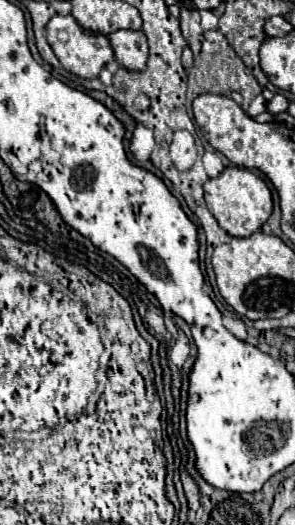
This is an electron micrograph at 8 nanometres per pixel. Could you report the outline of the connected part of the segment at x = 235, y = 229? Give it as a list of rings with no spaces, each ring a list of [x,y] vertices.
[[[226,167],[218,177],[204,183],[204,199],[218,225],[232,237],[250,237],[258,231],[272,213],[272,195],[268,185],[248,169]]]

